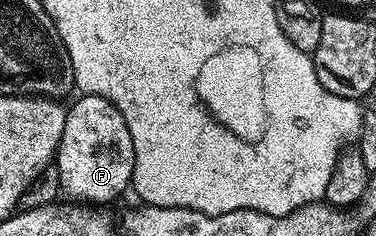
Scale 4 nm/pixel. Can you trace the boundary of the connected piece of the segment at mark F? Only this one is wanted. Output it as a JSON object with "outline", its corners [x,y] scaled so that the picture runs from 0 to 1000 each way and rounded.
{"outline":[[[210,403],[202,415],[178,462],[173,555],[141,686],[141,708],[157,729],[160,805],[210,860],[306,852],[327,814],[340,814],[354,742],[359,661],[343,538],[332,538],[322,470],[311,470],[290,419],[269,419],[258,403]]]}

